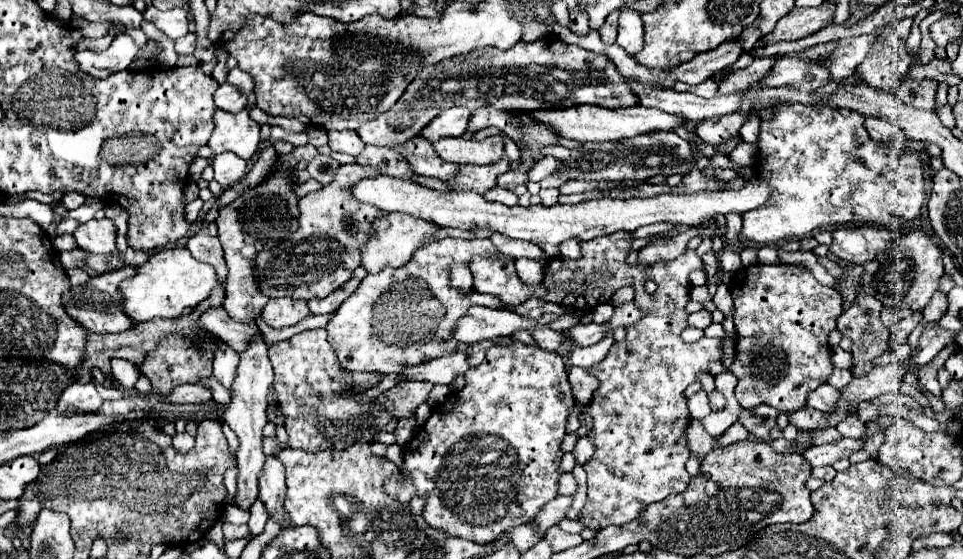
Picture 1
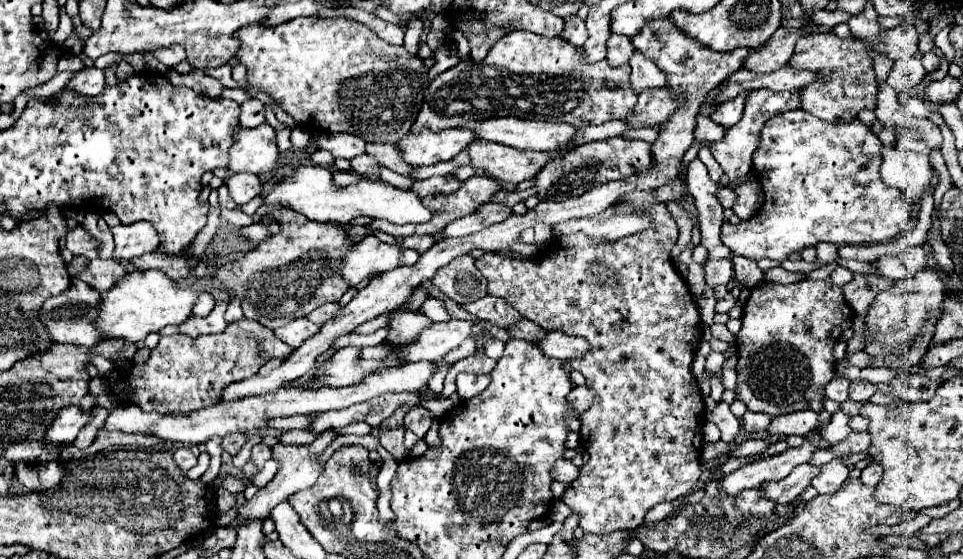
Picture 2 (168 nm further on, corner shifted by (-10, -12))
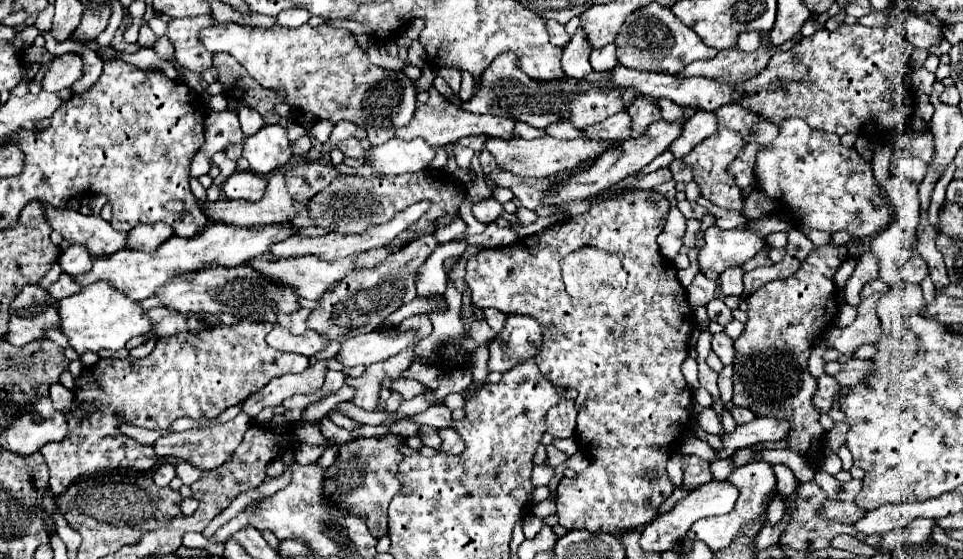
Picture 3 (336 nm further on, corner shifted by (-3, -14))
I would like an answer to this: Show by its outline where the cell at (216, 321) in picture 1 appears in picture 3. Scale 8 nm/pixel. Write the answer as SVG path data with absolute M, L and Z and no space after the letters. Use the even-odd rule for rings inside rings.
M155 307L145 311L145 315L153 323L153 333L157 337L175 335L177 331L187 331L187 319L177 311L167 311L165 307Z

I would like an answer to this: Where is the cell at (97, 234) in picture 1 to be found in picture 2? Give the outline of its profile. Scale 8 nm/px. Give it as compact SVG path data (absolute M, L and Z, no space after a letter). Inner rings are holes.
M146 221L132 223L132 225L118 225L118 227L112 227L110 231L116 243L116 249L114 249L116 261L130 261L132 257L152 253L160 243L156 239L156 229Z

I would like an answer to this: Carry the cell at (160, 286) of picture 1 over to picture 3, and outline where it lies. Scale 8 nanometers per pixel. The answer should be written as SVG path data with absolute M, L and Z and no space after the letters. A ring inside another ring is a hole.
M91 283L89 287L83 287L77 295L65 297L59 301L59 331L67 337L69 345L77 351L99 351L99 349L123 349L125 343L131 337L145 335L151 331L151 321L145 319L145 311L137 305L137 301L131 301L127 295L121 295L121 291L115 291L113 287L107 287L107 283Z

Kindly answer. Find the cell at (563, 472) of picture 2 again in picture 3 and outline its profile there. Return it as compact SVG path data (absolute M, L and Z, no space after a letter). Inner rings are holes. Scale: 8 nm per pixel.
M537 465L537 467L533 469L531 481L535 483L535 487L539 487L539 485L549 485L551 477L553 477L553 469L551 469L551 467L547 467L547 465Z

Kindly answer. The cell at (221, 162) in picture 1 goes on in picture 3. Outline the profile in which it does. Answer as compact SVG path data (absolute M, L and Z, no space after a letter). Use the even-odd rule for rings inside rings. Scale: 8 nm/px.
M253 171L233 173L223 185L223 193L229 199L245 199L245 201L261 201L267 189L267 179L255 175Z

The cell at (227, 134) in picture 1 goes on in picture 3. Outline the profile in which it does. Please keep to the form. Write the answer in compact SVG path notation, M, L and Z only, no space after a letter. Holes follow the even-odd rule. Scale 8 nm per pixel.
M265 125L257 135L245 139L243 157L257 175L267 175L287 165L293 157L287 129L281 125Z

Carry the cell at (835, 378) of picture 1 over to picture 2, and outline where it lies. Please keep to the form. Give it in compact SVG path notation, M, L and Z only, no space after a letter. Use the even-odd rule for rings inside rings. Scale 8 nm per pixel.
M832 379L828 385L826 385L826 397L842 403L848 399L848 387L850 387L850 381L848 379Z

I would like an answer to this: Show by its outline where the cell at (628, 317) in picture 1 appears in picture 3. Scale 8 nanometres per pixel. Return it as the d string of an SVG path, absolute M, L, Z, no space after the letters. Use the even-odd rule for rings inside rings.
M509 315L501 333L489 345L489 372L504 373L519 362L534 357L541 349L541 325L533 317Z

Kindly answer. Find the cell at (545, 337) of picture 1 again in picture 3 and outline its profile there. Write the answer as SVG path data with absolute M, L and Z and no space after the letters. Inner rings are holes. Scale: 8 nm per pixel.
M493 307L483 309L483 315L485 315L485 321L487 321L487 323L493 327L493 331L495 331L495 333L499 333L501 325L505 325L505 319L507 319L507 315L505 315L503 311L493 309Z

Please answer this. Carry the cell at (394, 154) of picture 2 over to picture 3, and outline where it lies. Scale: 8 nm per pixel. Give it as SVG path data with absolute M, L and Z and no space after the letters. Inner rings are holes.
M345 139L343 143L337 145L337 149L341 149L345 153L345 157L353 157L353 159L365 159L365 151L369 151L371 143L367 139Z

